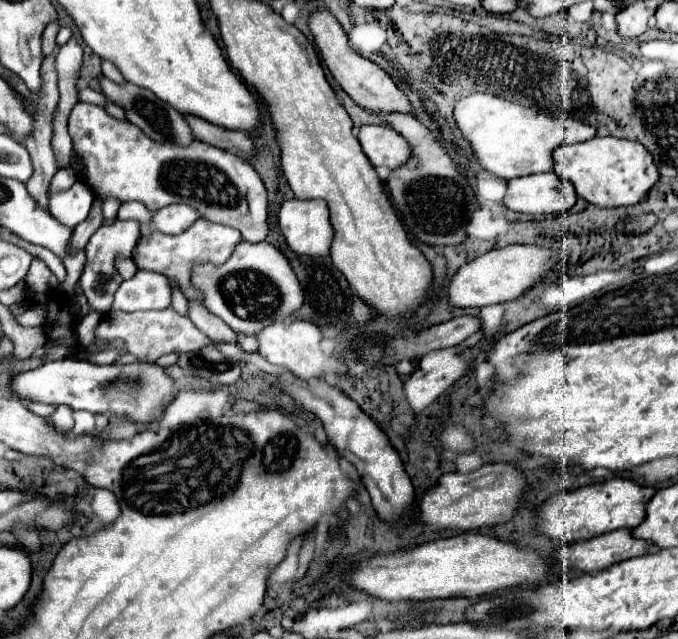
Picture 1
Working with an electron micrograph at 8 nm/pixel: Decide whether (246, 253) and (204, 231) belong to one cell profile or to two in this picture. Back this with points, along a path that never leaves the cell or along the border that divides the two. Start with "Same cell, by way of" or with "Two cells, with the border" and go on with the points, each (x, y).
Two cells, with the border (207, 264), (216, 267), (221, 266), (221, 264), (226, 262), (226, 259), (233, 255), (233, 250), (236, 250), (237, 244), (240, 244), (242, 241)

